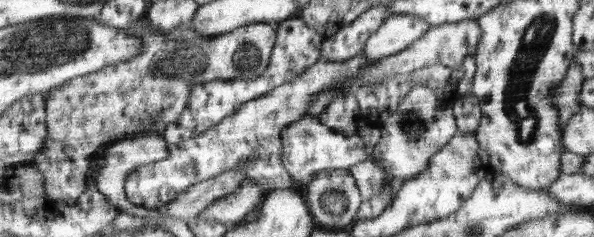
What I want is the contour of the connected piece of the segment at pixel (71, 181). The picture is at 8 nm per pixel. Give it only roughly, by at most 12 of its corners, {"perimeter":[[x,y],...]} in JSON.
{"perimeter":[[149,18],[138,56],[44,94],[17,164],[75,205],[96,155],[179,120],[189,86],[262,76],[272,23],[199,35]]}

